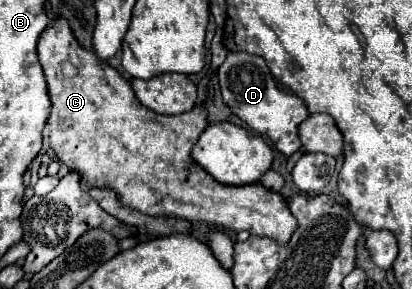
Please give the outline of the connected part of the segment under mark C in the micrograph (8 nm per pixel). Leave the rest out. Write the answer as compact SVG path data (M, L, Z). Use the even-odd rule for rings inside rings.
M63 18L55 20L45 28L45 32L39 36L37 52L45 72L49 98L53 104L47 120L49 146L57 154L57 160L65 164L69 170L77 172L81 180L87 180L87 184L109 184L107 188L115 188L123 206L129 206L153 218L165 216L183 218L189 222L207 222L223 232L247 230L253 236L273 238L277 244L285 244L287 240L291 240L291 234L299 222L291 214L289 204L281 194L267 190L263 184L219 184L211 174L207 174L201 166L193 162L191 148L197 144L199 136L209 126L209 114L205 104L197 104L191 112L183 112L179 116L155 114L149 108L143 108L143 104L139 104L139 100L135 98L129 82L123 80L115 68L111 68L107 62L99 64L91 50L83 50L77 44L67 20ZM61 62L71 62L77 68L77 76L73 80L63 78L59 70Z

